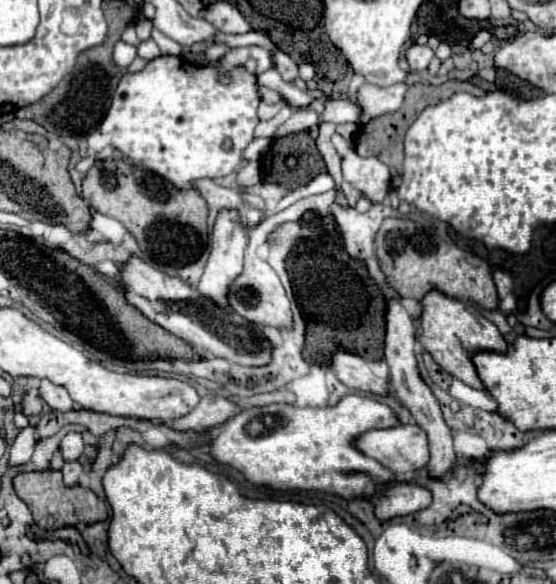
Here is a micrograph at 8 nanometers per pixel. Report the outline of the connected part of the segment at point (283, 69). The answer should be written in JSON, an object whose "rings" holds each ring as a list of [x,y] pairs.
{"rings":[[[274,51],[270,53],[272,59],[272,69],[276,69],[284,81],[292,81],[298,77],[298,65],[284,53],[284,51]]]}

